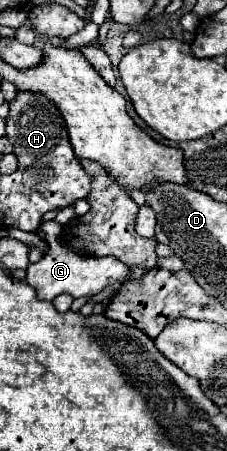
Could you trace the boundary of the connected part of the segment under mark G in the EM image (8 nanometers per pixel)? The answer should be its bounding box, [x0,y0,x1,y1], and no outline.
[27,220,147,300]

